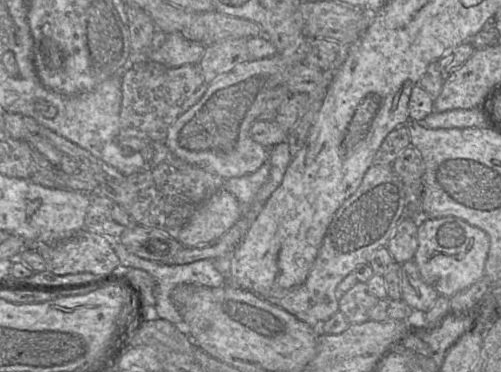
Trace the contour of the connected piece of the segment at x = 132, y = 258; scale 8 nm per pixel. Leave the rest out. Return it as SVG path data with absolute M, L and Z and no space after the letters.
M112 241L112 247L120 261L120 270L122 269L141 269L148 272L155 279L154 295L156 298L155 310L157 318L165 319L176 326L184 328L184 322L181 314L175 307L171 293L175 287L181 284L195 284L206 287L219 287L226 283L225 277L216 269L215 263L210 259L202 259L188 264L161 264L143 259L129 252L127 248L118 241Z

